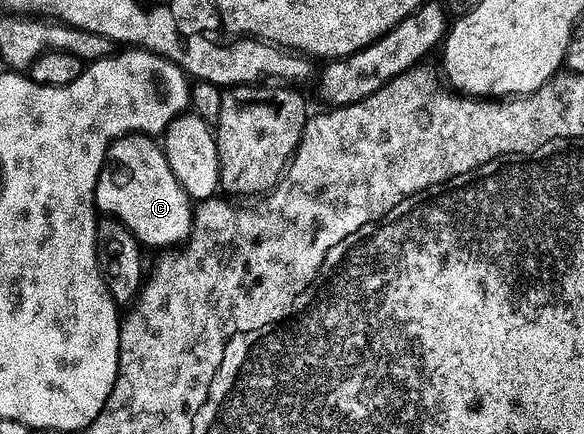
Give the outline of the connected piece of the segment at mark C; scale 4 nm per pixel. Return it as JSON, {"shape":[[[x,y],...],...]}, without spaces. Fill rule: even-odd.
{"shape":[[[137,134],[114,141],[106,152],[102,173],[98,175],[94,203],[103,217],[123,224],[147,249],[174,250],[189,241],[196,208],[176,174],[172,174],[165,151],[154,144],[157,143],[151,137]]]}

